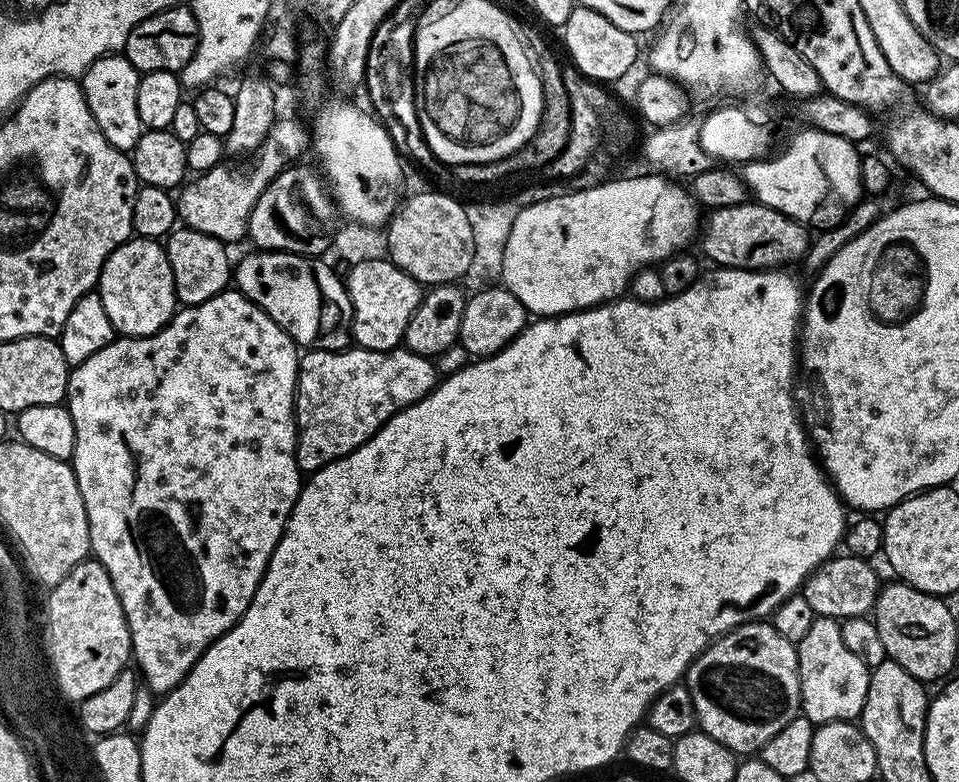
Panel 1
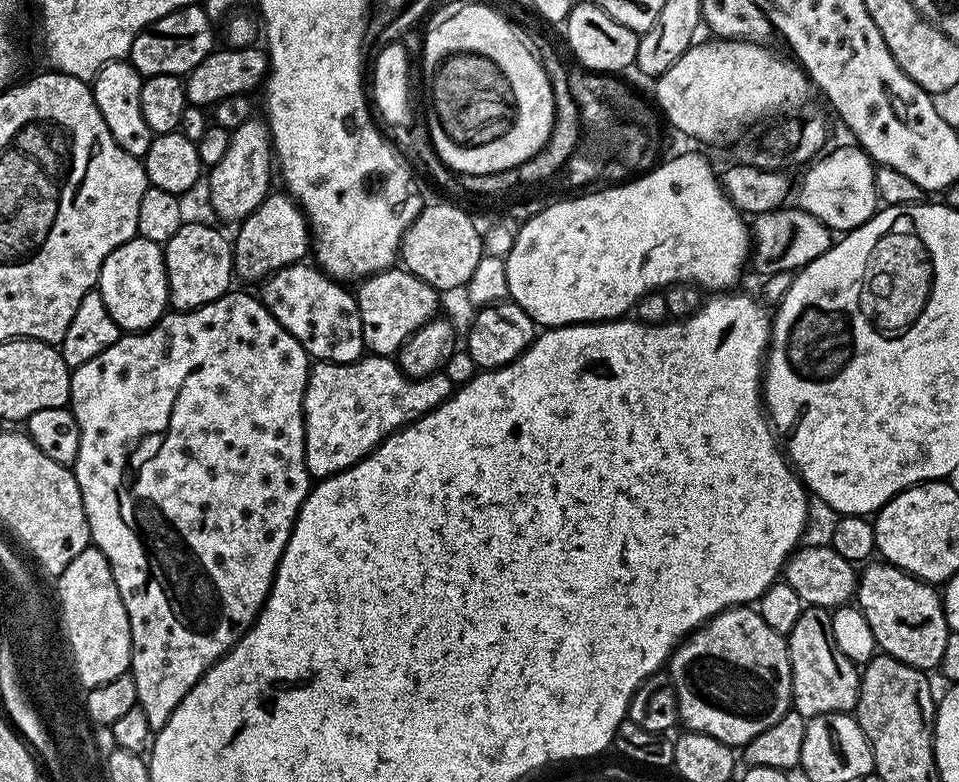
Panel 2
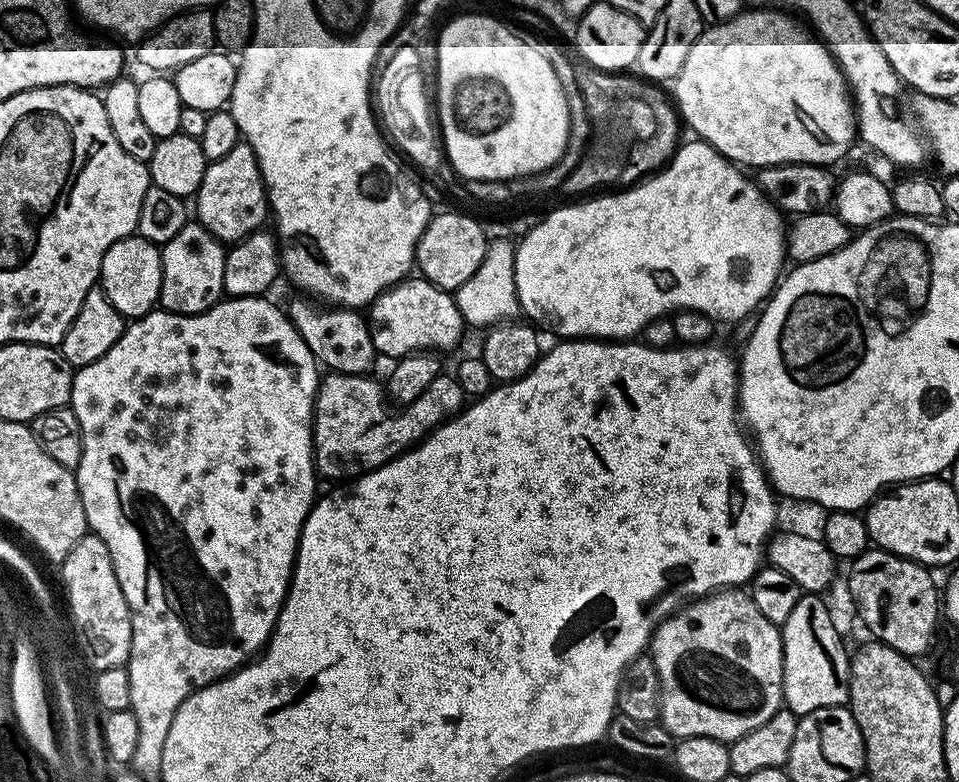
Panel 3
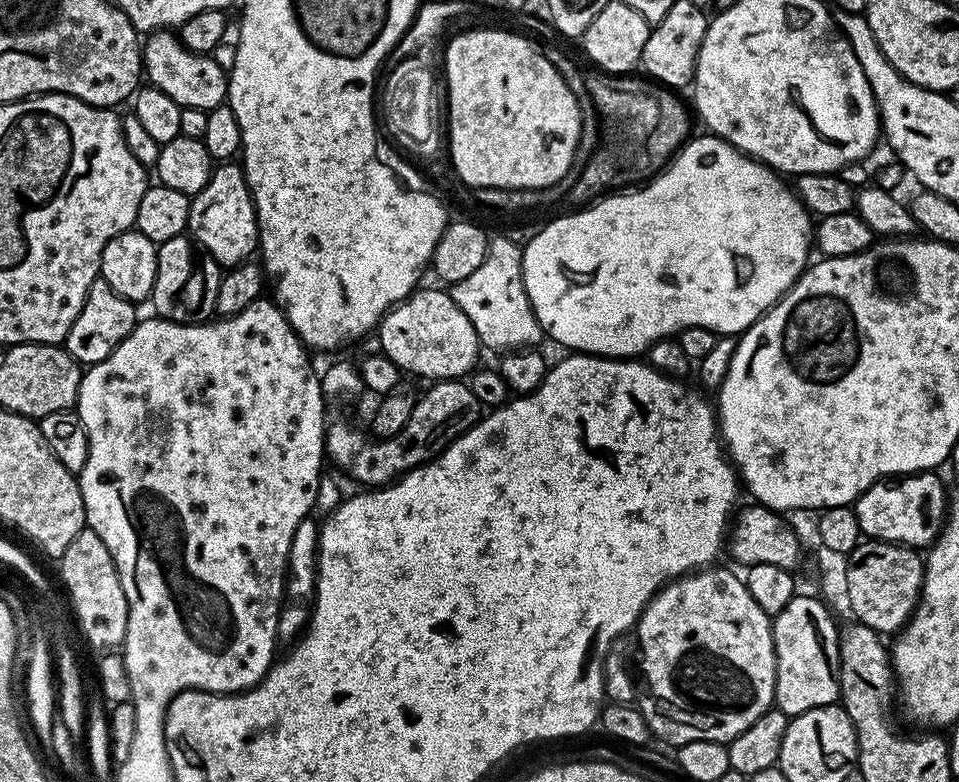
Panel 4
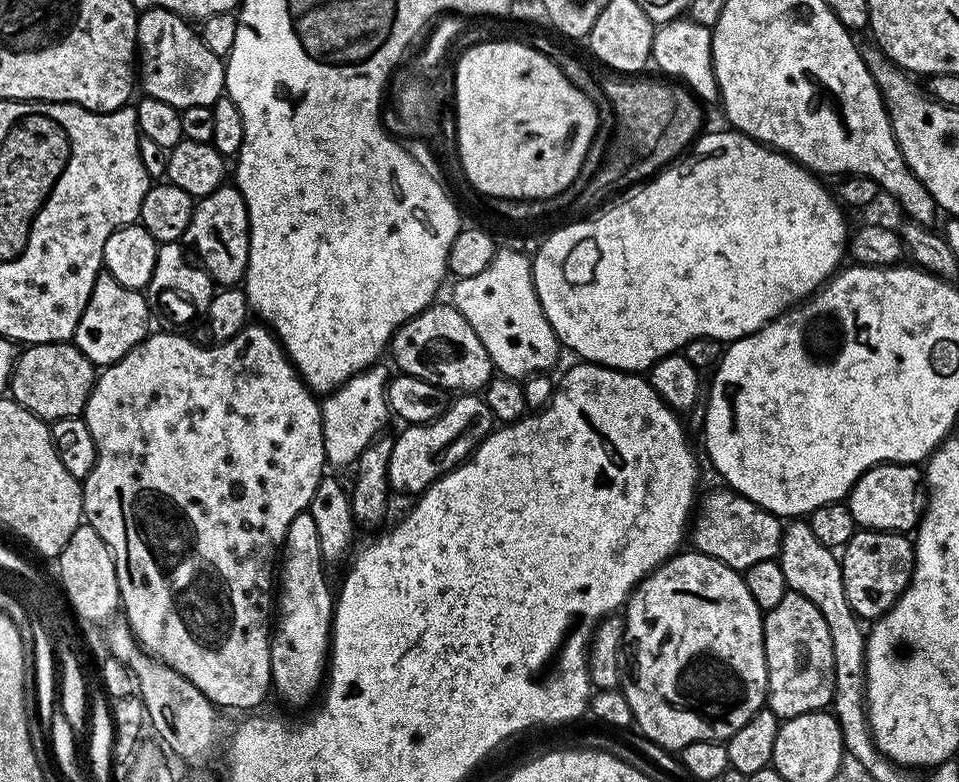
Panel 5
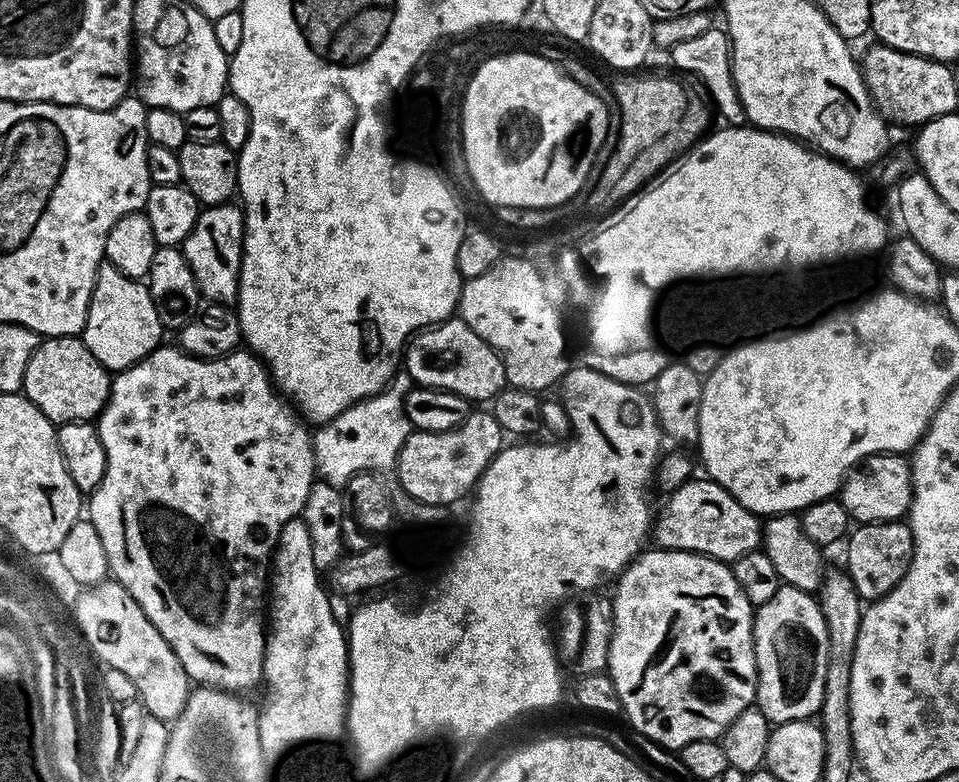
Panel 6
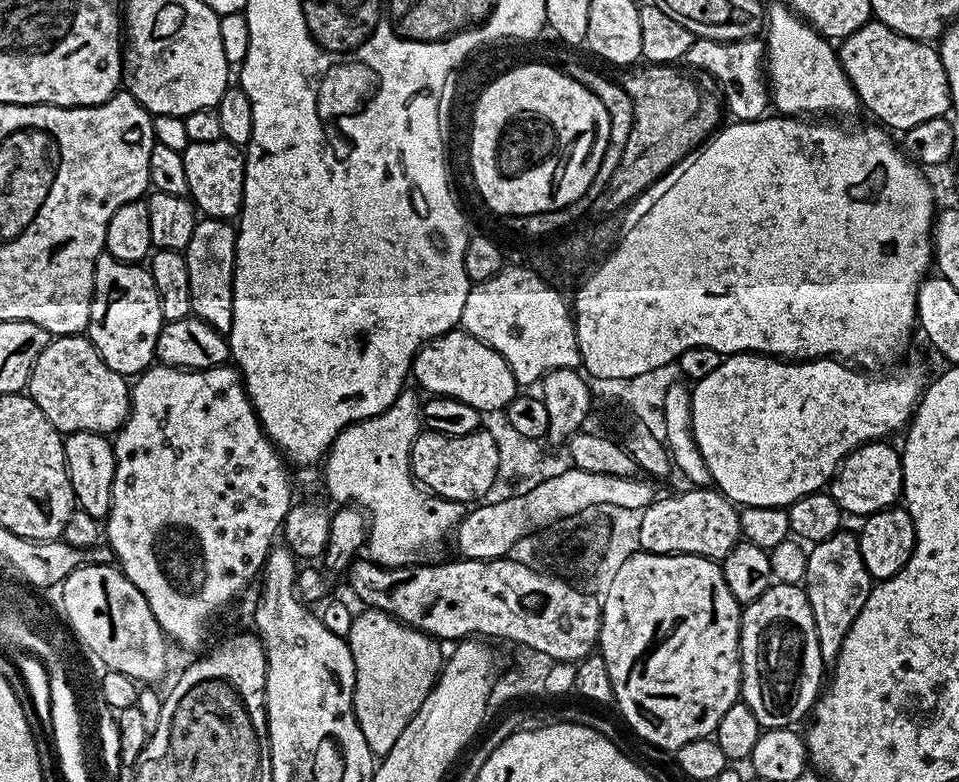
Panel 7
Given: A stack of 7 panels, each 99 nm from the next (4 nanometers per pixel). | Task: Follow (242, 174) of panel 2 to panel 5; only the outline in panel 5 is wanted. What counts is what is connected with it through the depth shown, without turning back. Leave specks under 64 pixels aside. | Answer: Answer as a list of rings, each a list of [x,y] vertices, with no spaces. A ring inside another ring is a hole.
[[[225,182],[210,194],[199,197],[192,209],[190,226],[186,226],[183,243],[217,285],[239,285],[248,269],[250,254],[248,211],[240,189]]]

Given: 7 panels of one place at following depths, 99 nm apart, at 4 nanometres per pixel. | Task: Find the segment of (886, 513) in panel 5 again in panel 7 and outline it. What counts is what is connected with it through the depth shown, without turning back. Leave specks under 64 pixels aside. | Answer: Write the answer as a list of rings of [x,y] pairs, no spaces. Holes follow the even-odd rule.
[[[874,440],[871,444],[862,444],[842,461],[836,469],[835,476],[832,477],[827,485],[826,491],[838,502],[841,513],[859,518],[873,516],[875,512],[881,512],[883,508],[893,507],[901,499],[904,490],[904,467],[900,461],[901,453],[896,452],[884,440]]]

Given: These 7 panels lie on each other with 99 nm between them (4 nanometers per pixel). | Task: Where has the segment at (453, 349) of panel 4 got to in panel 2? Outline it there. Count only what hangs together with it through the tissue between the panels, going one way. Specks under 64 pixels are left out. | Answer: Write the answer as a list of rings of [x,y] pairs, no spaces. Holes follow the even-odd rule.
[[[393,266],[359,281],[360,292],[355,293],[356,305],[360,311],[364,346],[377,356],[392,356],[408,341],[410,334],[437,315],[441,297],[437,289],[431,288],[422,278],[400,266]]]

